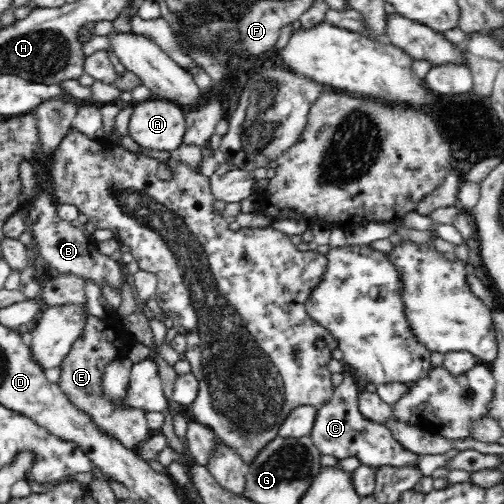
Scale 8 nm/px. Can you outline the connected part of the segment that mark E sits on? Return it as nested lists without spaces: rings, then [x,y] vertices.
[[[90,316],[86,318],[86,326],[83,326],[79,331],[78,338],[74,340],[74,344],[71,345],[70,352],[63,359],[60,366],[60,378],[58,378],[58,389],[62,390],[62,393],[66,395],[66,400],[70,401],[70,404],[74,405],[74,408],[86,413],[88,419],[94,428],[98,429],[98,432],[103,436],[108,436],[111,440],[118,442],[118,444],[126,447],[130,451],[138,450],[143,443],[146,443],[152,436],[153,431],[147,425],[146,417],[144,417],[144,410],[140,408],[131,408],[126,401],[121,398],[112,399],[108,393],[106,393],[104,387],[104,374],[106,366],[110,366],[112,362],[118,356],[118,330],[108,326],[108,320],[102,320],[102,318],[96,318],[96,316]]]

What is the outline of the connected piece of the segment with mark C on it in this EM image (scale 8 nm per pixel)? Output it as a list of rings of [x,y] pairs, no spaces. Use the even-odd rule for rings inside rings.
[[[344,368],[342,371],[342,384],[333,391],[333,397],[322,406],[317,406],[314,424],[310,430],[310,439],[320,454],[334,456],[338,460],[343,458],[356,458],[360,464],[369,467],[376,466],[417,466],[419,456],[402,447],[392,436],[390,429],[382,423],[366,418],[359,409],[359,392],[363,389],[353,370]]]

